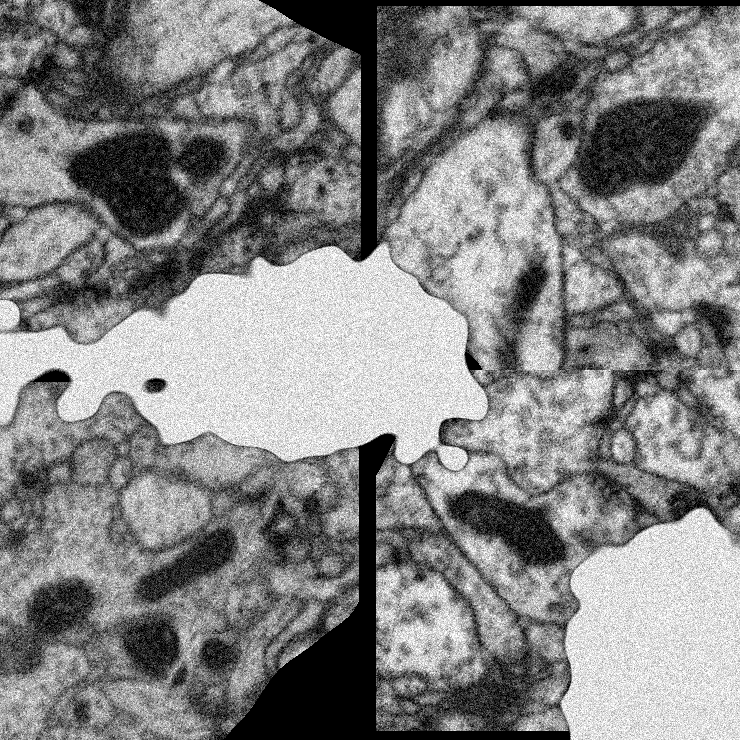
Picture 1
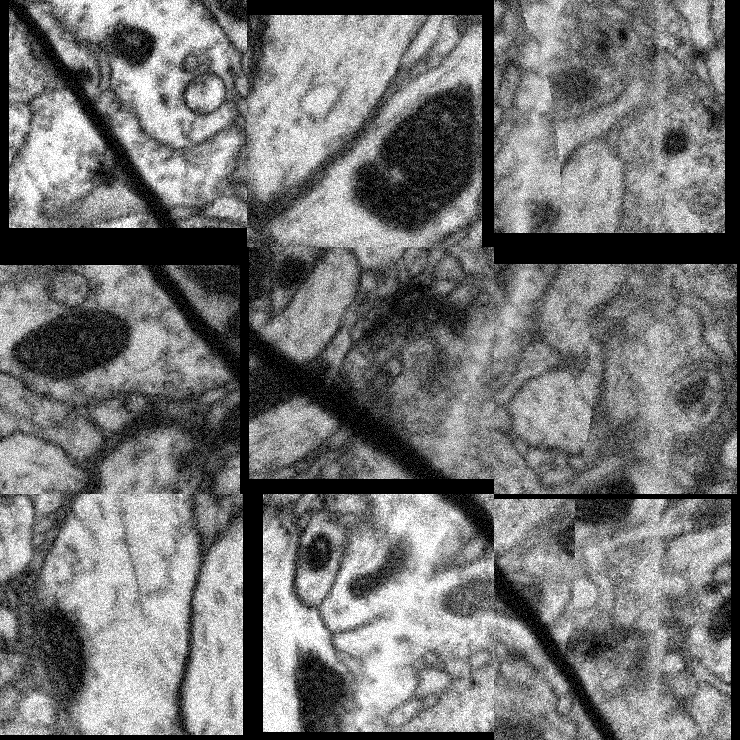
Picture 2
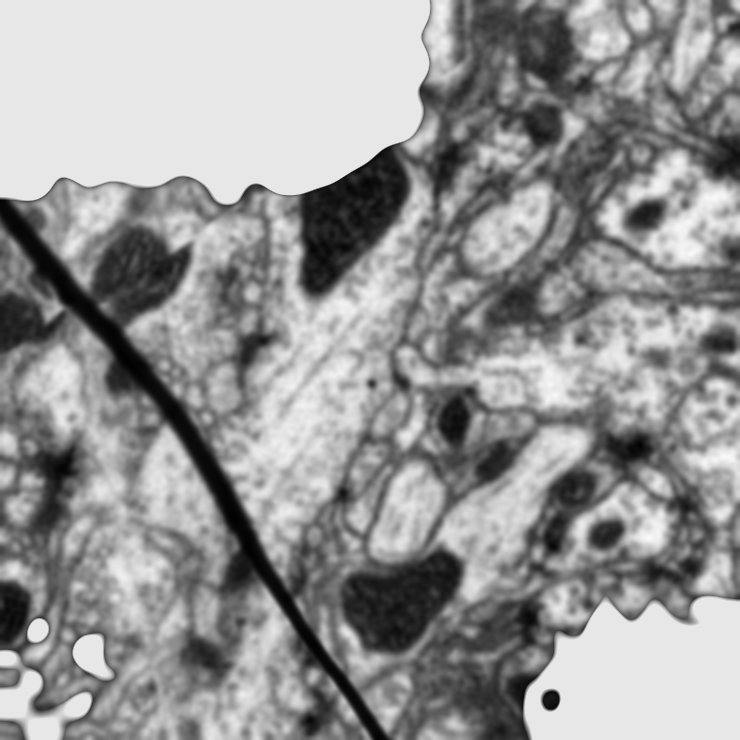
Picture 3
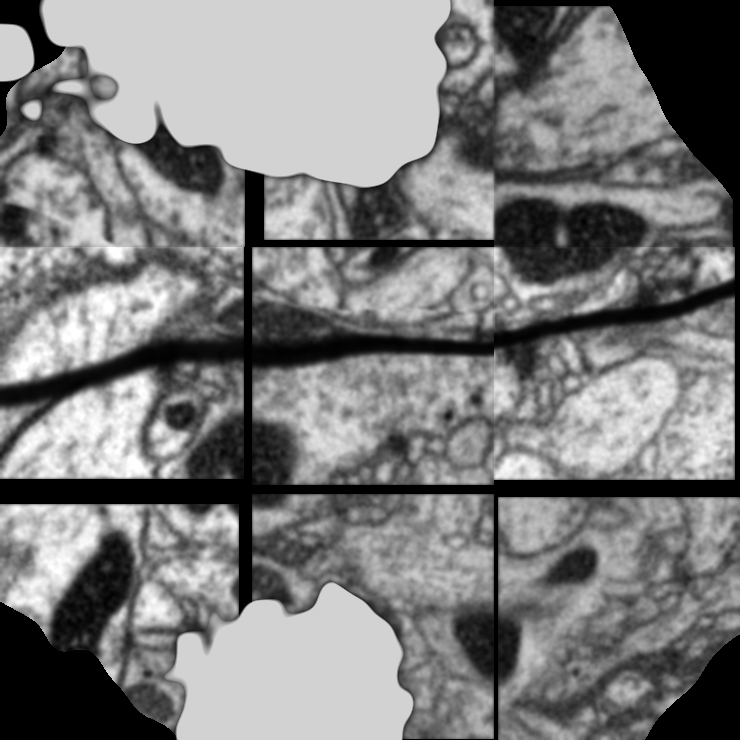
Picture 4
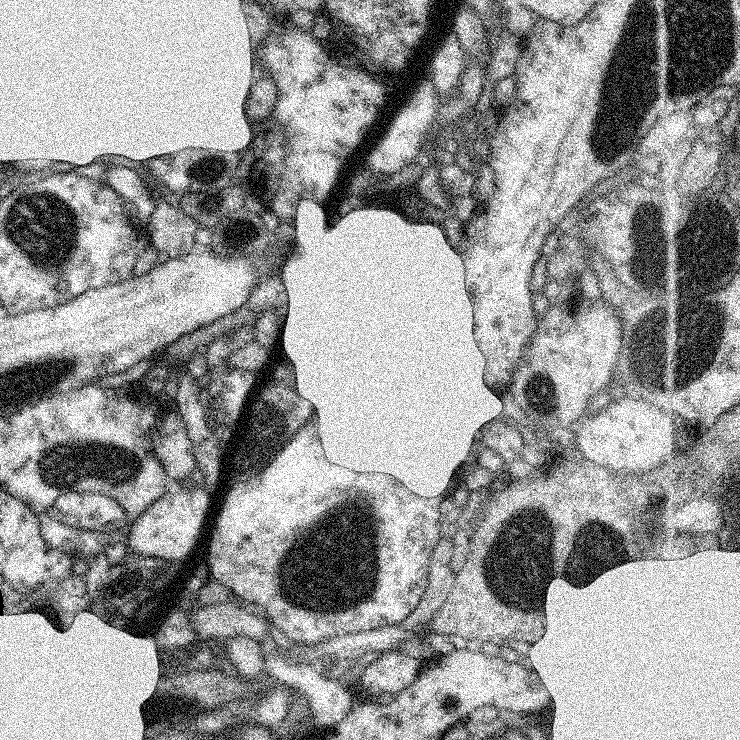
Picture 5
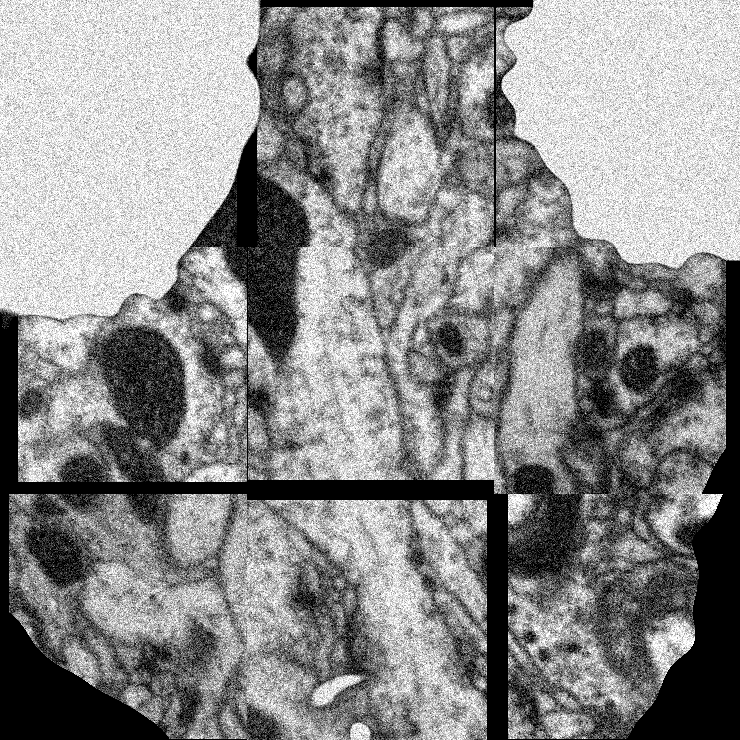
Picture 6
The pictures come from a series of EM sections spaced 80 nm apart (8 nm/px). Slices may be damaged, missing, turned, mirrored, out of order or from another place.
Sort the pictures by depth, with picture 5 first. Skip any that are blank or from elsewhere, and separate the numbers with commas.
5, 6, 3, 1, 4, 2

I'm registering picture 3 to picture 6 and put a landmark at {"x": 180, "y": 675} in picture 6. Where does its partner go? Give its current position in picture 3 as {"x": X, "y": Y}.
{"x": 50, "y": 491}

